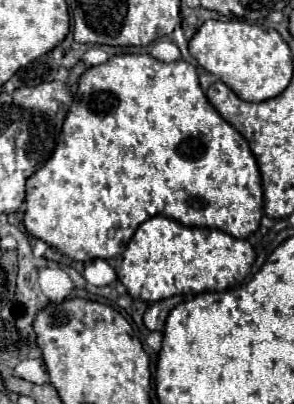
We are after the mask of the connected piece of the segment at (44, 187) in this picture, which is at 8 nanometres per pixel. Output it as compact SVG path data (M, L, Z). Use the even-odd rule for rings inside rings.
M147 53L143 55L115 55L113 59L105 61L103 65L97 67L89 67L77 85L77 93L73 97L73 103L69 107L69 113L63 121L63 129L67 131L63 133L63 137L59 139L59 145L55 149L55 153L51 155L51 159L27 179L27 199L25 205L29 209L25 209L25 229L45 241L47 245L51 245L53 249L57 249L61 255L71 257L73 261L89 261L89 259L111 259L119 253L123 253L123 249L127 247L129 239L133 237L135 229L147 221L153 215L163 215L163 217L171 217L187 227L211 227L211 229L221 229L237 239L247 239L257 227L259 221L263 217L263 189L261 189L261 177L259 177L259 167L257 161L247 145L247 141L241 137L241 133L237 129L233 129L207 101L201 85L199 85L199 77L197 77L197 69L191 63L185 61L173 61L173 63L163 63Z

